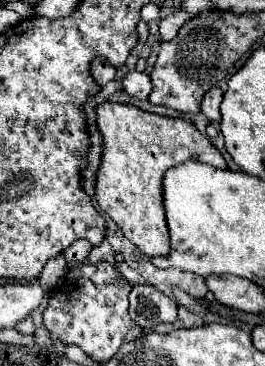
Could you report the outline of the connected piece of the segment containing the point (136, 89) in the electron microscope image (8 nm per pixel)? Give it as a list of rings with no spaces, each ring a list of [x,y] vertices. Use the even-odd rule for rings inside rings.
[[[129,71],[123,79],[123,91],[137,99],[147,99],[151,93],[151,79],[147,73]]]

